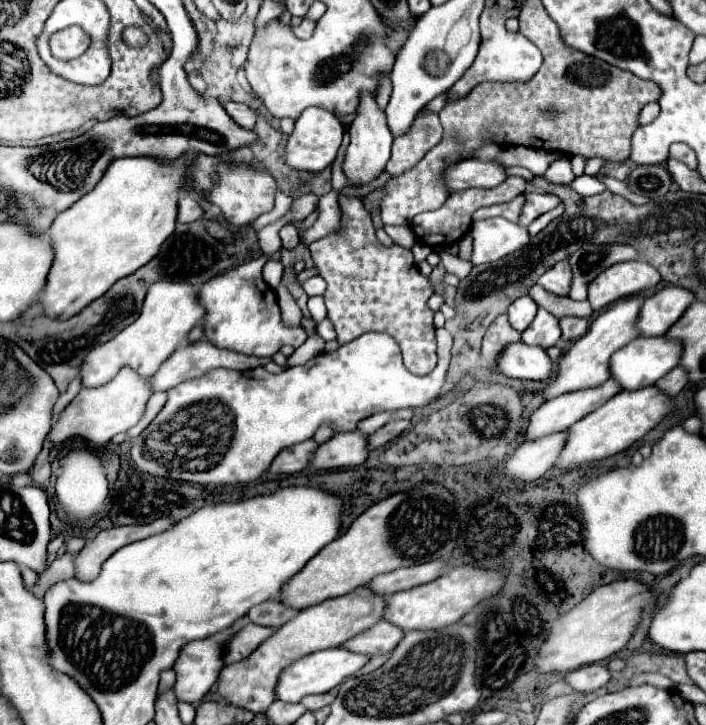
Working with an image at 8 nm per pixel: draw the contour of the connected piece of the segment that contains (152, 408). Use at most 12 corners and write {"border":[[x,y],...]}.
{"border":[[152,394],[140,422],[126,432],[136,436],[154,420],[164,408],[166,394]]}

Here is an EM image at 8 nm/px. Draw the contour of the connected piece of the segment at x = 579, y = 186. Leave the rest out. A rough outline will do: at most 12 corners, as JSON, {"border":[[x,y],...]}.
{"border":[[582,174],[572,186],[578,194],[598,194],[606,186],[598,178]]}

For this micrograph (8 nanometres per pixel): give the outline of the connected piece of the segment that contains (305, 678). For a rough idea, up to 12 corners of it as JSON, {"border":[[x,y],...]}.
{"border":[[308,654],[280,672],[276,700],[298,704],[356,674],[366,656]]}

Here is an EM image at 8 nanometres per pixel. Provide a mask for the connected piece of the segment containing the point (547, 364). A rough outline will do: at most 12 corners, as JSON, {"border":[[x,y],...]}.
{"border":[[512,342],[500,352],[498,372],[548,380],[552,360],[542,348]]}

